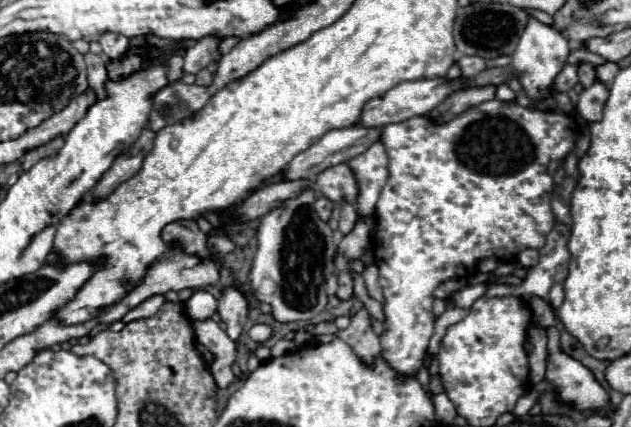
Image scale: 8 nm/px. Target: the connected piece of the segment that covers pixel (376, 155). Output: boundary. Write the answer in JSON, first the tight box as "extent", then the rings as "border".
{"extent":[347,142,389,214],"border":[[[375,142],[365,154],[347,162],[359,182],[359,214],[373,214],[375,202],[389,178],[389,156],[381,142]]]}

